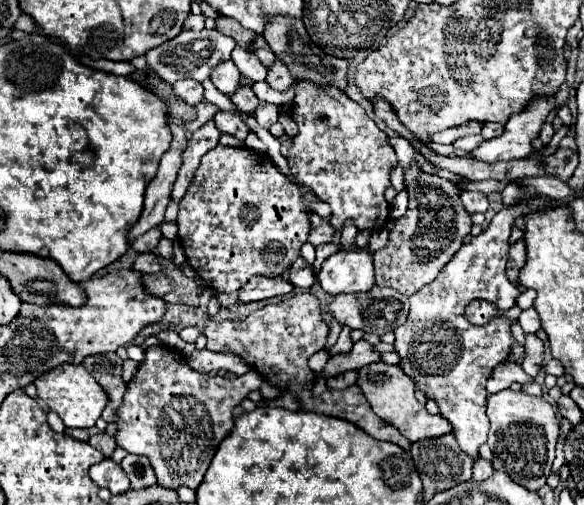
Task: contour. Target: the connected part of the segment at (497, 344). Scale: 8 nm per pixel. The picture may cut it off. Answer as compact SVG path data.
M533 198L503 208L499 214L495 214L485 232L459 248L459 252L433 282L409 296L411 310L407 322L395 328L395 350L401 356L399 366L429 398L437 402L439 412L453 424L453 434L459 442L459 448L473 460L479 460L479 446L487 442L489 434L489 418L485 414L485 382L491 376L493 368L507 360L513 338L509 332L511 322L499 318L499 314L485 326L473 326L465 320L463 310L475 298L497 304L499 312L515 306L521 292L509 282L505 274L511 226L519 216L539 212L541 208L545 210L547 204L561 206L567 202L567 198Z

